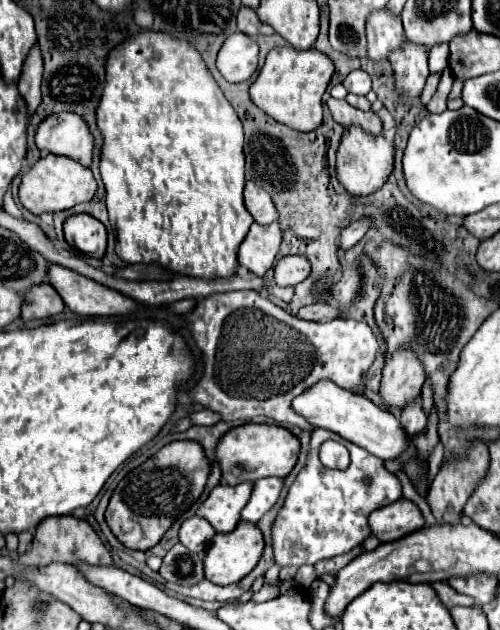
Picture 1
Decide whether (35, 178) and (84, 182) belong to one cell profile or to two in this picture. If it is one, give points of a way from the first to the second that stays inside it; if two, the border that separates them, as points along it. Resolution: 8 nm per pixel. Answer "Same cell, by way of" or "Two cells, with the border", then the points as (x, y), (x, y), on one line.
Same cell, by way of (59, 182)

